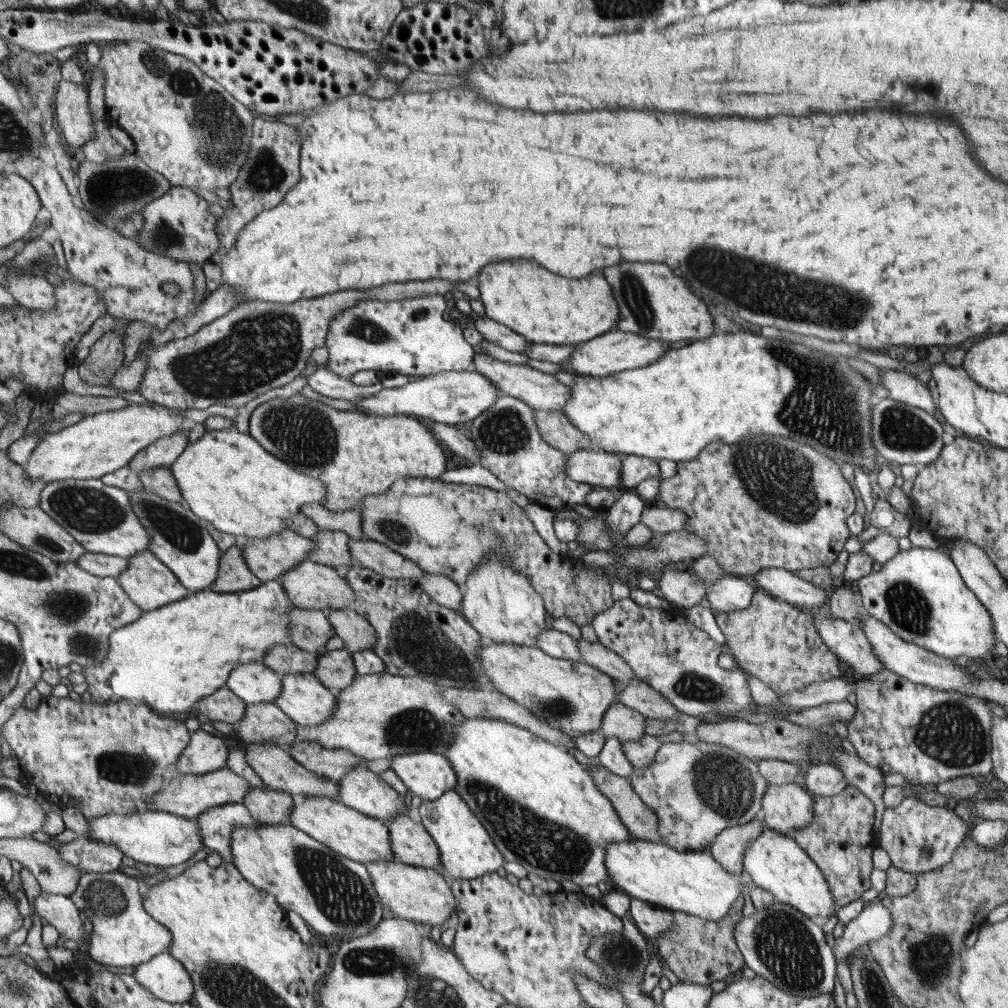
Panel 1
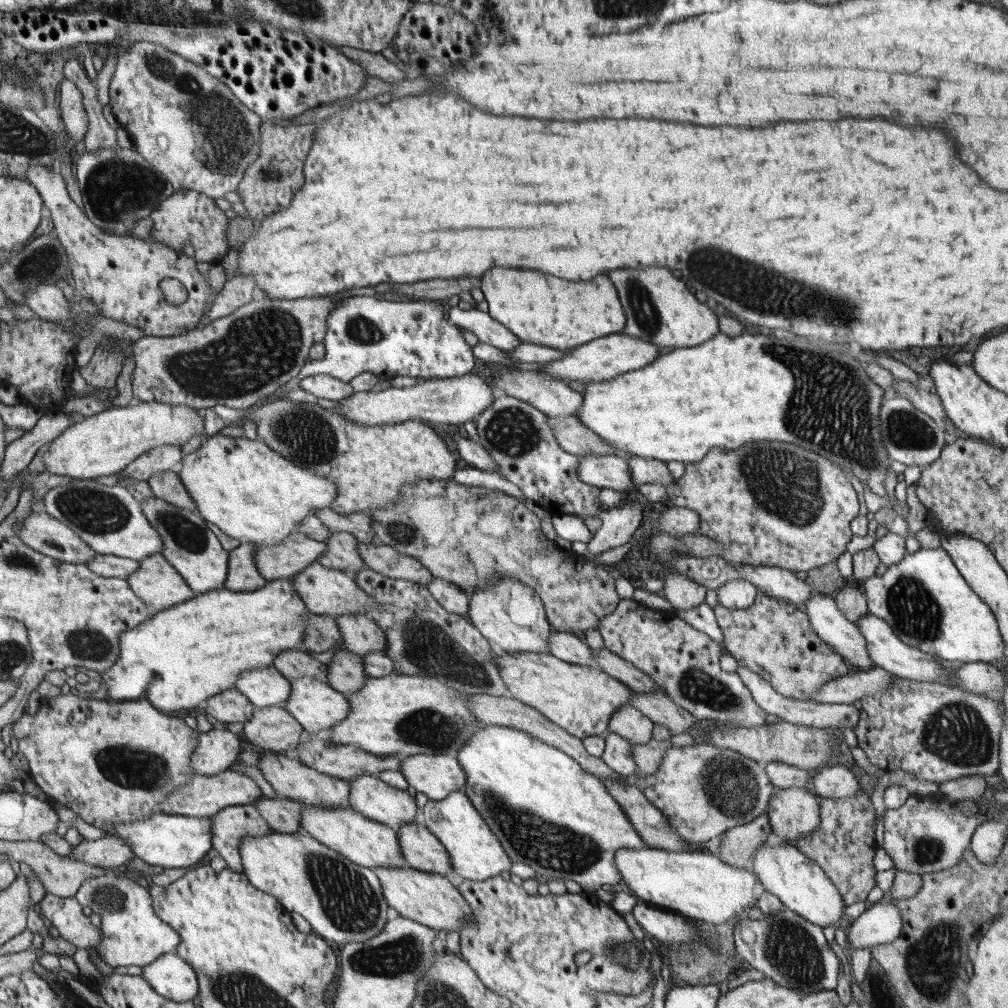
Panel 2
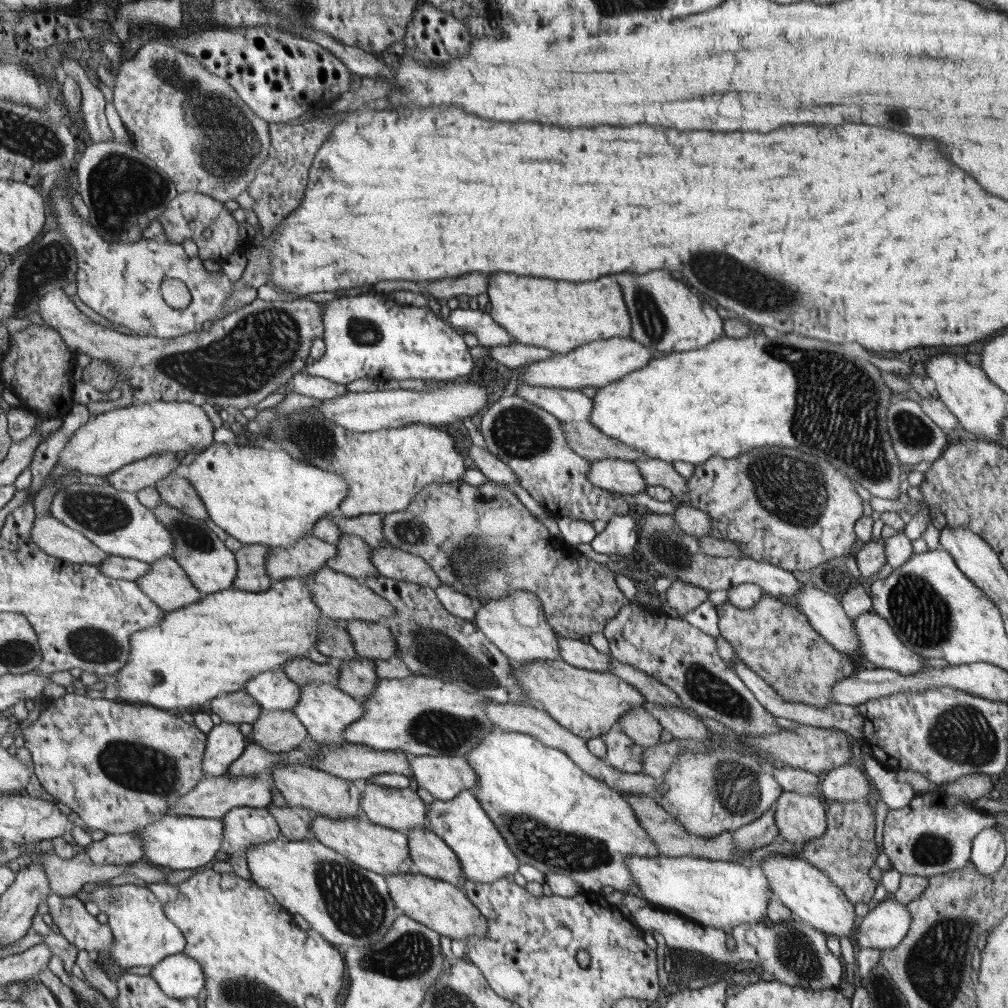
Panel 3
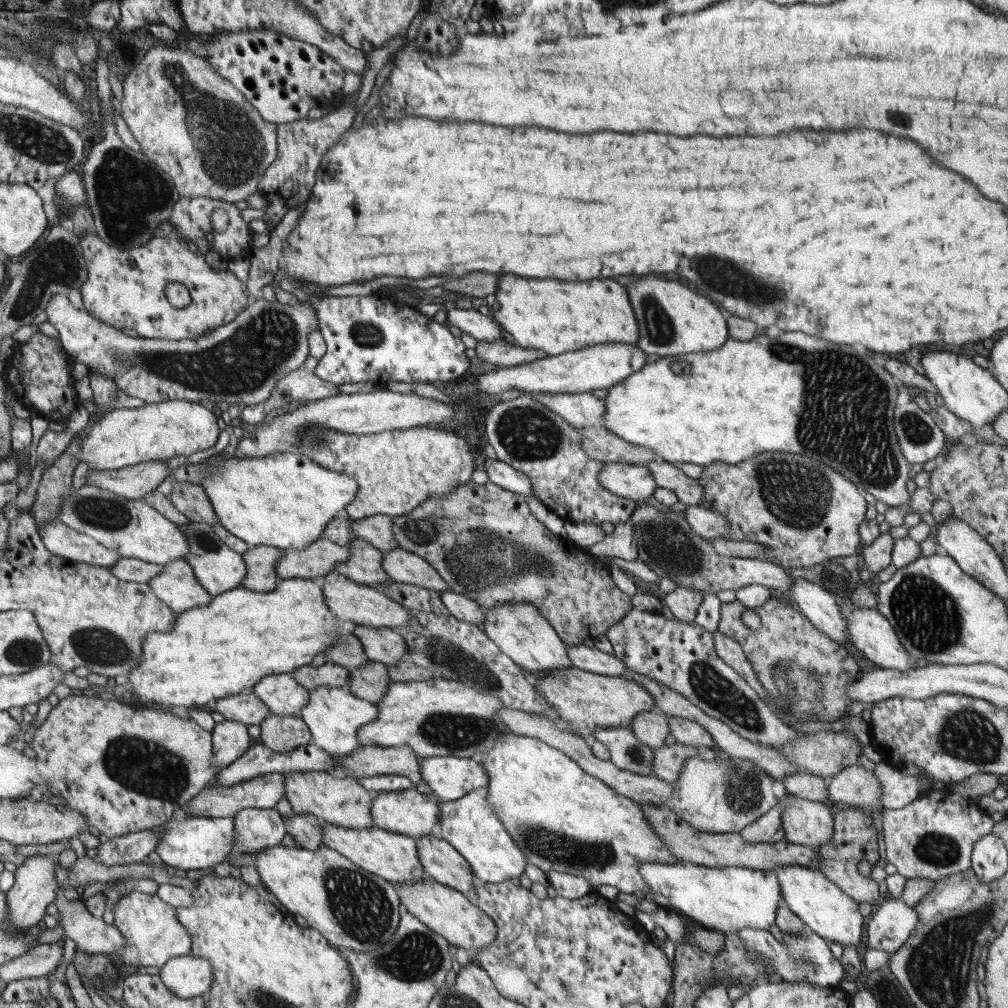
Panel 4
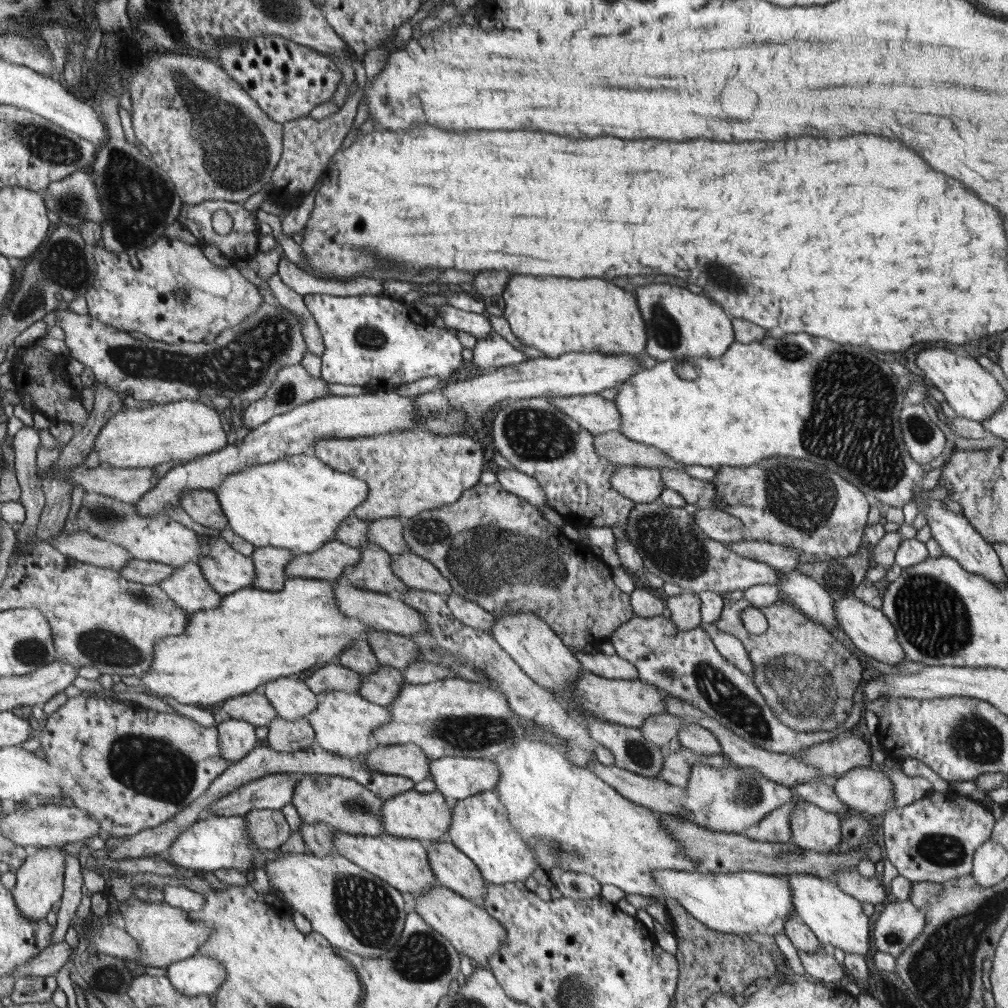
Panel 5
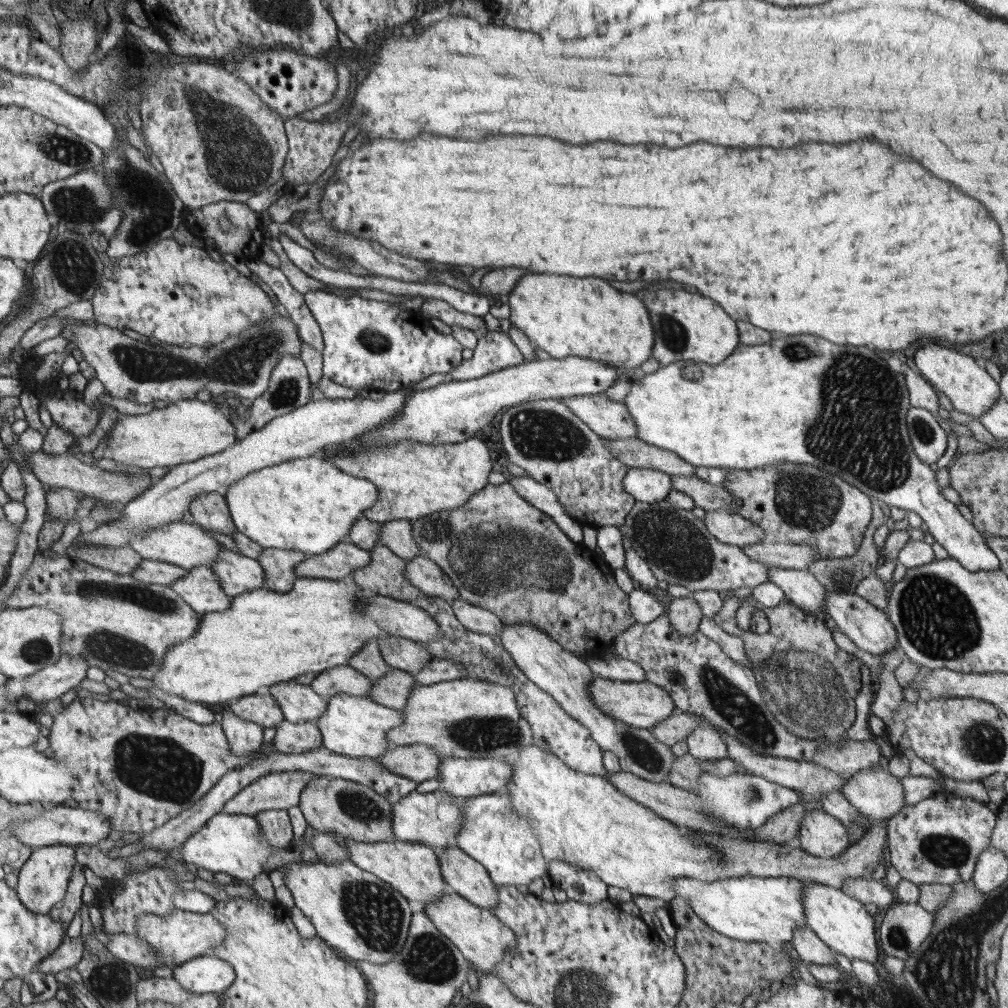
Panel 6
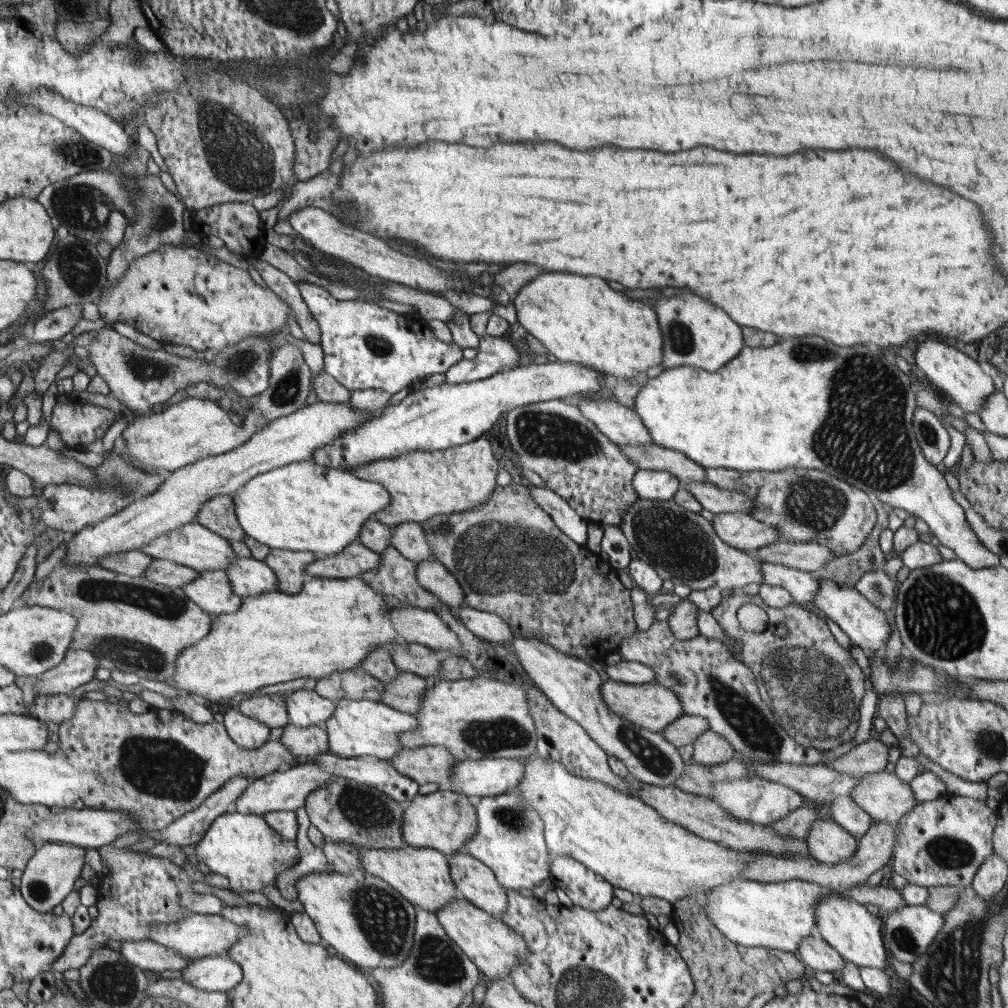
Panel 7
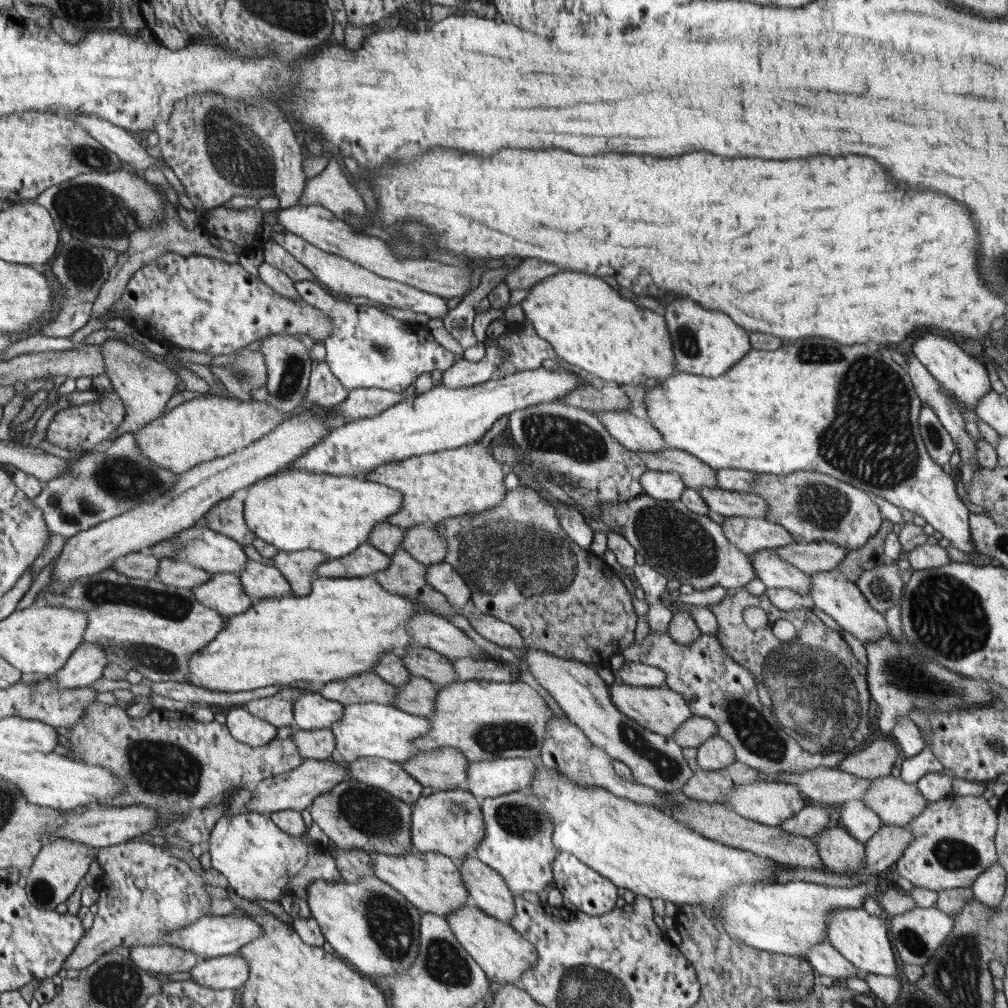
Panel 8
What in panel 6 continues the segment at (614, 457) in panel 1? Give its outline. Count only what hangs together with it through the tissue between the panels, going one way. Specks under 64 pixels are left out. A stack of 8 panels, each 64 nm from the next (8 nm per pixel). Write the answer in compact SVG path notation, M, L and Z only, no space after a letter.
M627 468L627 476L621 482L623 490L635 500L643 504L665 502L665 496L673 490L671 478L659 470L639 470Z

